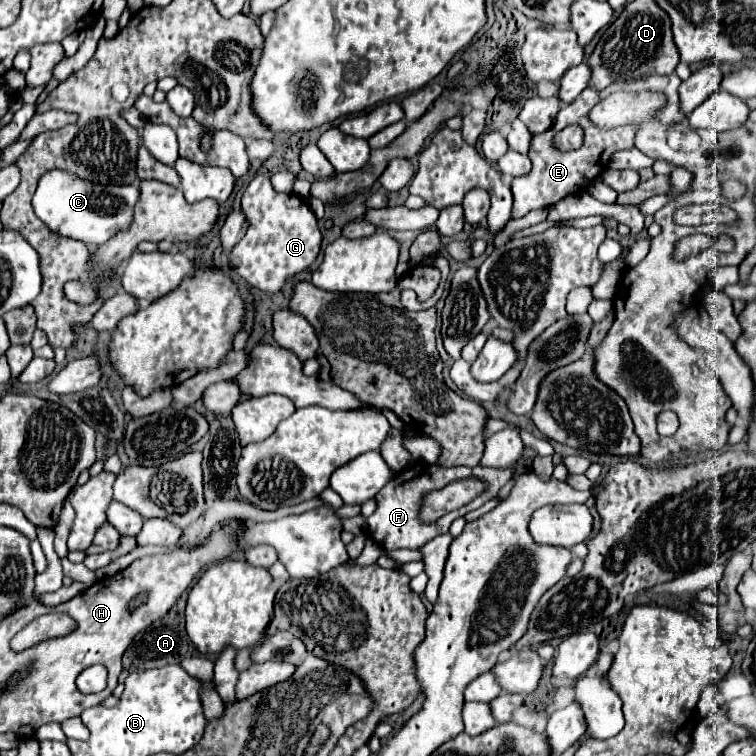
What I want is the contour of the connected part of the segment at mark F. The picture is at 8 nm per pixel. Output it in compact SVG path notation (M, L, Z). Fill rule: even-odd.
M415 462L413 466L409 466L407 470L399 472L375 498L377 498L377 510L367 518L367 536L373 538L379 546L383 546L385 550L399 550L399 548L409 548L409 550L419 550L423 544L427 544L429 540L433 540L439 534L449 532L449 526L455 518L465 516L471 510L477 510L479 506L483 506L487 500L495 498L501 490L501 486L511 478L511 470L493 470L493 468L467 468L467 466L457 466L457 468L439 468L435 464L423 464L423 462ZM465 478L477 478L483 480L487 484L487 488L473 498L469 504L447 512L445 516L441 516L435 522L423 522L419 520L419 510L421 510L421 502L423 496L433 492L433 490L441 490L447 484L451 484L453 480L465 480Z

